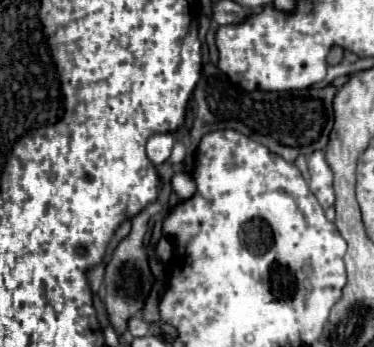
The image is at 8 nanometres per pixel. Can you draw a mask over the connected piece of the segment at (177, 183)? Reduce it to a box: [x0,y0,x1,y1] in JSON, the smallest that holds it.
[171,172,197,200]

